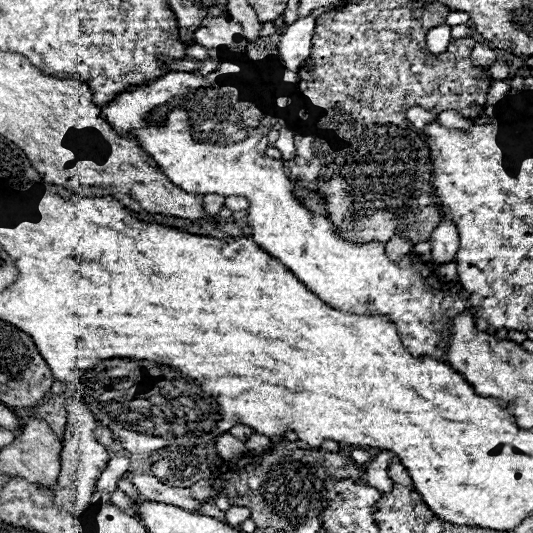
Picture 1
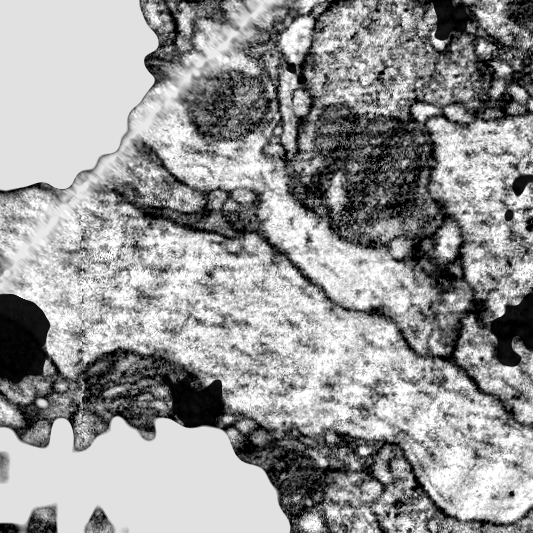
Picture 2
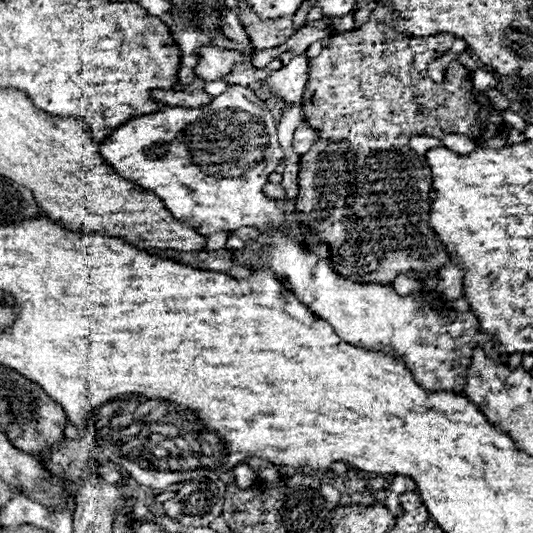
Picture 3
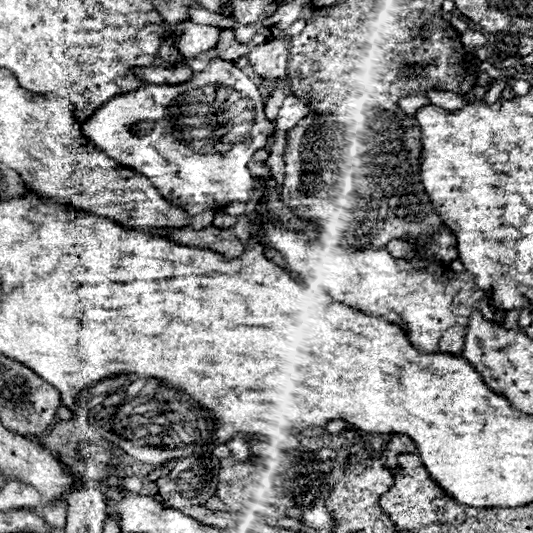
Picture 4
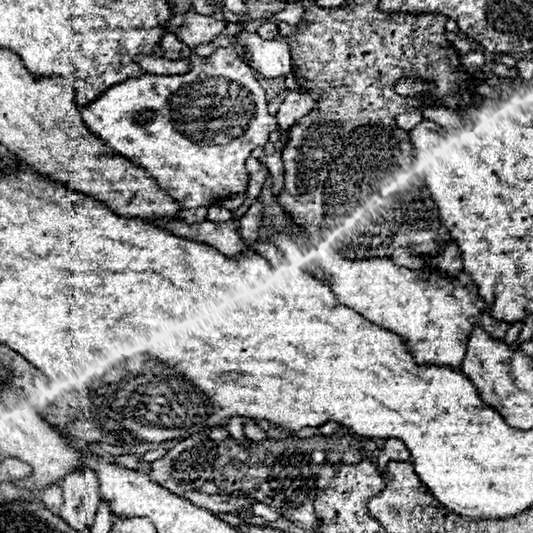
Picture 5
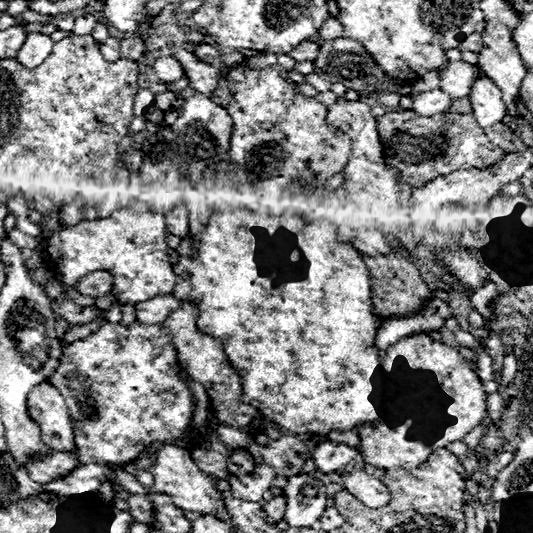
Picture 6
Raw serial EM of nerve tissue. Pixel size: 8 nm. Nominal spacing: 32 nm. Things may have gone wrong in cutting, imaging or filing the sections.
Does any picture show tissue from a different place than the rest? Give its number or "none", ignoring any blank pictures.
6

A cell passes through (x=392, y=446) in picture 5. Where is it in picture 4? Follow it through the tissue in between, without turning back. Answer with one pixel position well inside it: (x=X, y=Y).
(x=401, y=444)

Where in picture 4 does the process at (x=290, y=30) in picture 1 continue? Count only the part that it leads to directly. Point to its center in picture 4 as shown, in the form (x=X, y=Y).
(x=268, y=62)

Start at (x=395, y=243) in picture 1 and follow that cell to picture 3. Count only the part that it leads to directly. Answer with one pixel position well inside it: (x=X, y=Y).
(x=405, y=287)

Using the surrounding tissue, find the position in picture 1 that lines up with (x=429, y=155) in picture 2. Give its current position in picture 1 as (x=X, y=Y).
(x=425, y=160)

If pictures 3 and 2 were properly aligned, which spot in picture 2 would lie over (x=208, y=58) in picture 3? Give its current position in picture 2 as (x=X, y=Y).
(x=204, y=29)

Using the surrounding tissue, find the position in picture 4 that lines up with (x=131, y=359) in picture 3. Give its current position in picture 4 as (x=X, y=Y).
(x=123, y=338)

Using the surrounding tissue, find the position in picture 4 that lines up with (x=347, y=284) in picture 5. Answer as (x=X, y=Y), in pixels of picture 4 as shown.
(x=343, y=280)

